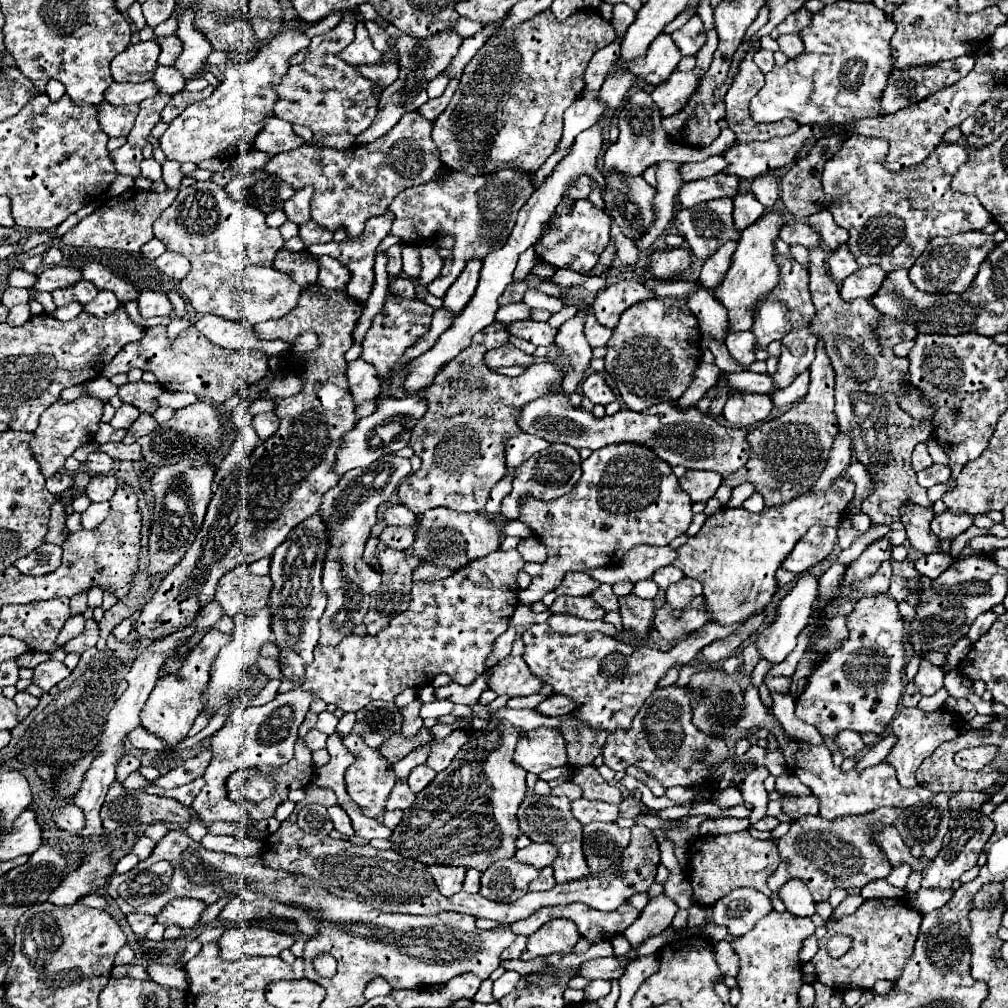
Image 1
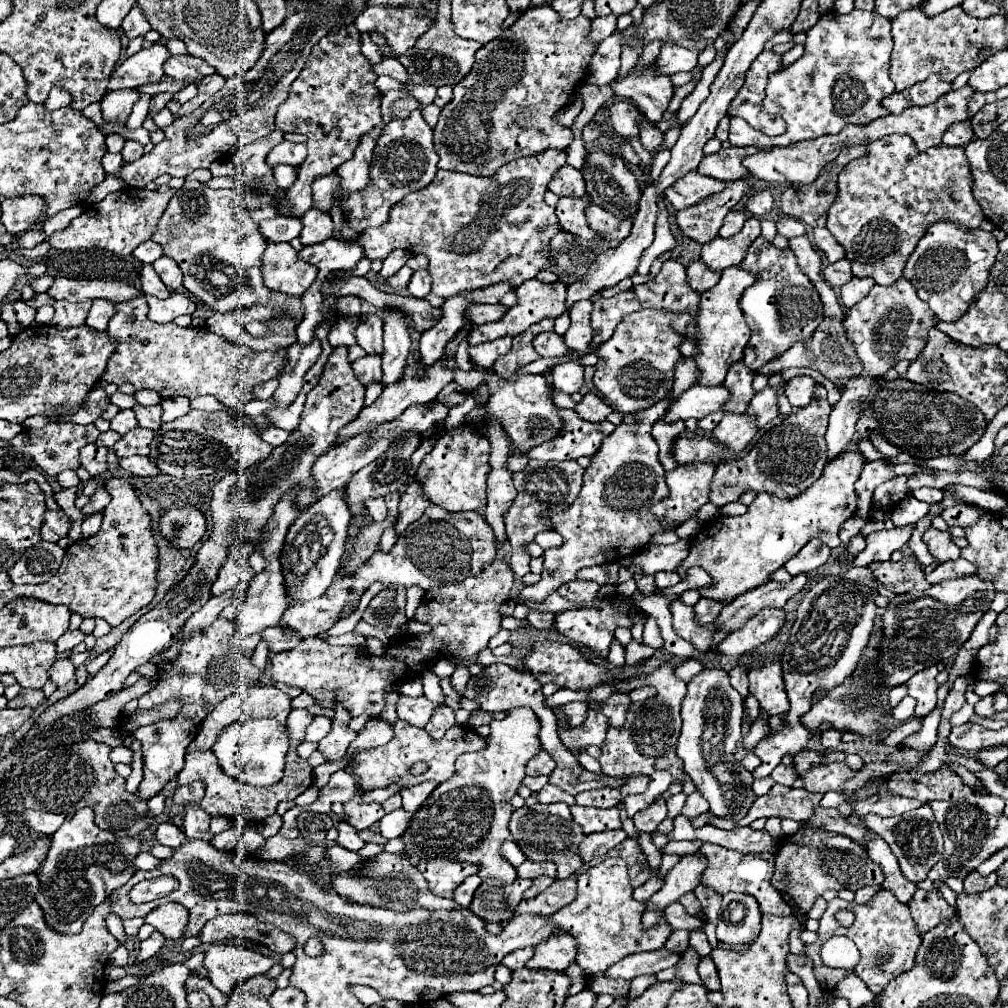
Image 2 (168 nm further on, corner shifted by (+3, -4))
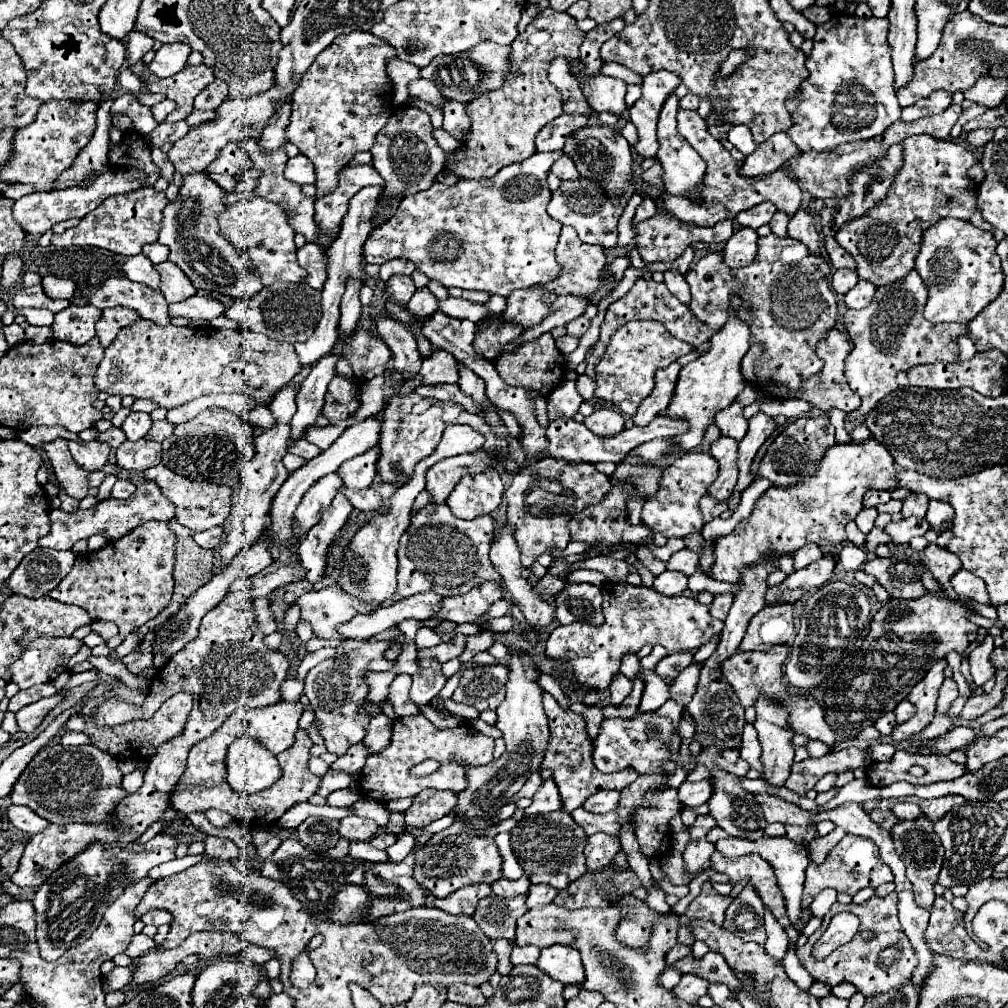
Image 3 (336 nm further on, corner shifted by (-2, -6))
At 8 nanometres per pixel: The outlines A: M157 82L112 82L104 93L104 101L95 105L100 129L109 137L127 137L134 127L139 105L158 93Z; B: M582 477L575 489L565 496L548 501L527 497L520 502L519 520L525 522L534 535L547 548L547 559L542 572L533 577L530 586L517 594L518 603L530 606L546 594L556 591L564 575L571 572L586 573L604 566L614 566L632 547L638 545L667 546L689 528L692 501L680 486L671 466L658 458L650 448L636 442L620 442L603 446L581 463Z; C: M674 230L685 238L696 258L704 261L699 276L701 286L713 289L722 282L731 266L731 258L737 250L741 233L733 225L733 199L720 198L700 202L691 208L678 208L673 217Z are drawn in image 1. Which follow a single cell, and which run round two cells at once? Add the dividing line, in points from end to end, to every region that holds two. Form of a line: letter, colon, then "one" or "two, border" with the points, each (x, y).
A: two, border (104, 101), (117, 106), (128, 103), (136, 103), (138, 105)
B: one
C: two, border (736, 241), (729, 240), (724, 242), (704, 261)

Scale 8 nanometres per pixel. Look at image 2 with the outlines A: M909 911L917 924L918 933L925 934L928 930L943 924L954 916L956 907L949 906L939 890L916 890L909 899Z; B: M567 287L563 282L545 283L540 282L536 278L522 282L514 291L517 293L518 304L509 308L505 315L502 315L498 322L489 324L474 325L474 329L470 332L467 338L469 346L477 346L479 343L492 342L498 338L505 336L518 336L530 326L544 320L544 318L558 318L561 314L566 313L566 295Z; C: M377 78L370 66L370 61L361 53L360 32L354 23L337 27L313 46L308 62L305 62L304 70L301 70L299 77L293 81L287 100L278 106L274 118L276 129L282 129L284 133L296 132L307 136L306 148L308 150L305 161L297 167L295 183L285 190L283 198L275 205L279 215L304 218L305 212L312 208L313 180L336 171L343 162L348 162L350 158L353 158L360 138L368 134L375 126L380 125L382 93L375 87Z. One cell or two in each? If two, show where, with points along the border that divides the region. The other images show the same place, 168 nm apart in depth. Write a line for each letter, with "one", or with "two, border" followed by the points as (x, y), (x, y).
A: one
B: one
C: one

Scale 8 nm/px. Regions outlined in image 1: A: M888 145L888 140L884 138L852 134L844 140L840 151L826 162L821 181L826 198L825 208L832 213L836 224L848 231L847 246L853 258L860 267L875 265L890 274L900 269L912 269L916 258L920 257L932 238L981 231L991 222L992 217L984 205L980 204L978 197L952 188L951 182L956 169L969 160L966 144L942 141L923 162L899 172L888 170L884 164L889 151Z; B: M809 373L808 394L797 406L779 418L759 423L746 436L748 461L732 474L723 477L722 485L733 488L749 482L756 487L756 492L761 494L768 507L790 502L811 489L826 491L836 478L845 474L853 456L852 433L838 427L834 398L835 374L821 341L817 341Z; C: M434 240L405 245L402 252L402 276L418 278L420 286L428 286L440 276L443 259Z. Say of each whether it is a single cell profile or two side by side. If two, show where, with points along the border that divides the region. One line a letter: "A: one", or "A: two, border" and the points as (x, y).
A: one
B: two, border (839, 429), (833, 436), (827, 460), (824, 463), (821, 474), (814, 482), (813, 488)
C: two, border (418, 244), (420, 258), (418, 277)

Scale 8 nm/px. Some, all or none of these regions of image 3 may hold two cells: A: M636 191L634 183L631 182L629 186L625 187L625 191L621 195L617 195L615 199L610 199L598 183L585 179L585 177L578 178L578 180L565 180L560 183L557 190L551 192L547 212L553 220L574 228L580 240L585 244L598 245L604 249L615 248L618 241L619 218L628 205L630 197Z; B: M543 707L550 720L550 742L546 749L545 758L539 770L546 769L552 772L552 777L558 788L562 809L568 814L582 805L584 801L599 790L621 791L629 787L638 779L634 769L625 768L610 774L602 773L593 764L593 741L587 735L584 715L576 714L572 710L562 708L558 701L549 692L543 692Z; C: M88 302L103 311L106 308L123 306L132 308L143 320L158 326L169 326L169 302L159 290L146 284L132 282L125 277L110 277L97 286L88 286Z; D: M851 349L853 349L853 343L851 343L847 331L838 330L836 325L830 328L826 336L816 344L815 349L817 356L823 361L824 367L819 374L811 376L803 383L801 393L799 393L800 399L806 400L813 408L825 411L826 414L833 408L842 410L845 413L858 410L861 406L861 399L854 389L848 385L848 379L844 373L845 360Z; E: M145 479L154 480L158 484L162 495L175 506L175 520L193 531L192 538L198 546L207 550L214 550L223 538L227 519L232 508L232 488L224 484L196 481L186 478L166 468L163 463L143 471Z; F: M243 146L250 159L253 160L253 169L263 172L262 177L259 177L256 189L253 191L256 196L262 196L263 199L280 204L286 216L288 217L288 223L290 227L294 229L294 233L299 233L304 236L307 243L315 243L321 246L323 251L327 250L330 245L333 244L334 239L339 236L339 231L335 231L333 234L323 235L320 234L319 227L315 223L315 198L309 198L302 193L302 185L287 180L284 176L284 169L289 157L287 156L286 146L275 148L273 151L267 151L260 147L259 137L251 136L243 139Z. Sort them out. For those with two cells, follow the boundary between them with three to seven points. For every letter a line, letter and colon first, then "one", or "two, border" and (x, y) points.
A: one
B: one
C: one
D: one
E: two, border (223, 527), (214, 526), (193, 532)
F: one

